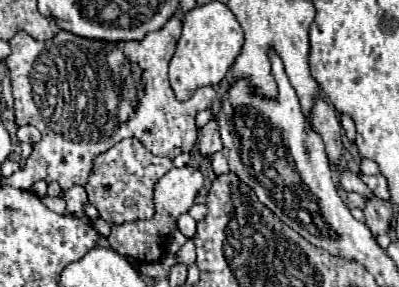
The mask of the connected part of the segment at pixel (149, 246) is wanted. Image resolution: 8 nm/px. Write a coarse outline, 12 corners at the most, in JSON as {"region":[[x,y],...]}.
{"region":[[173,167],[155,185],[155,215],[111,225],[109,247],[143,263],[165,257],[203,175]]}

